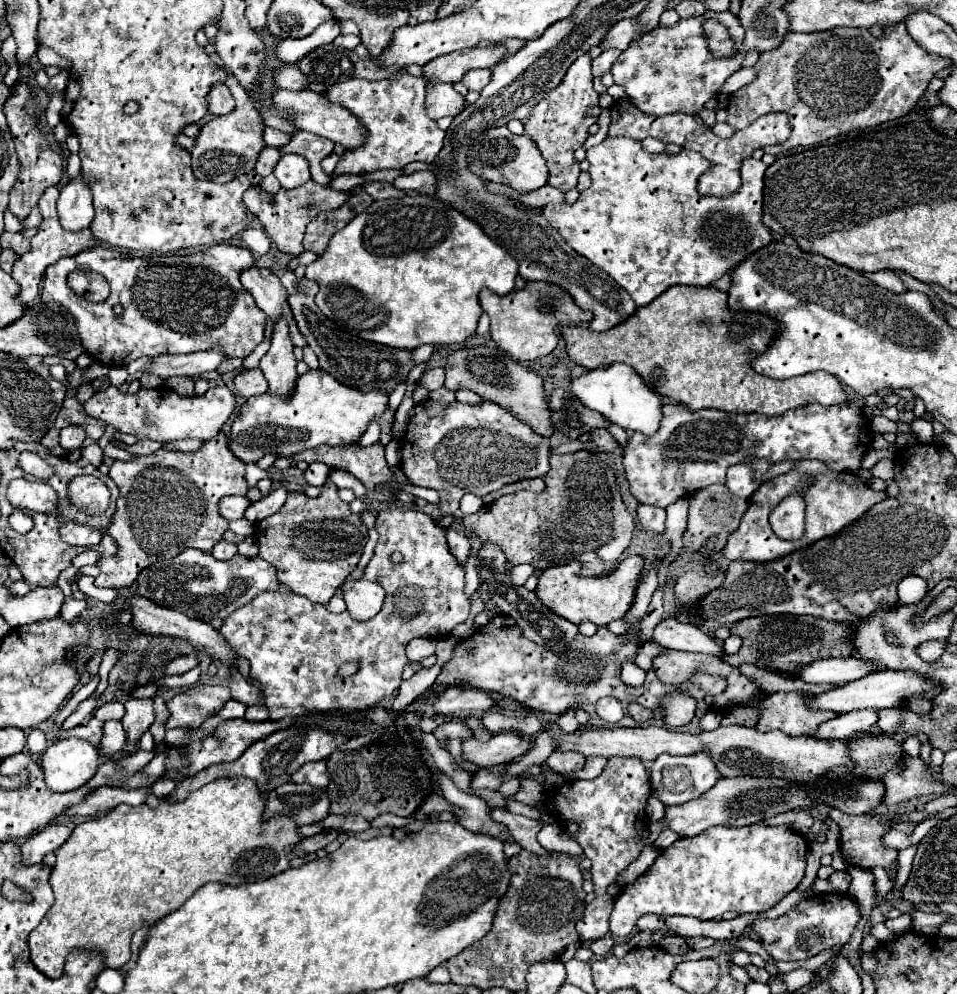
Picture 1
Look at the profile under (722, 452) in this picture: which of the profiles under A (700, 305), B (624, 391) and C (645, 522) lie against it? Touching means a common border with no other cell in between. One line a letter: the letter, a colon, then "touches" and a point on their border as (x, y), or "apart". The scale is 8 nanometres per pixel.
A: touches (752, 412)
B: touches (658, 426)
C: touches (653, 505)

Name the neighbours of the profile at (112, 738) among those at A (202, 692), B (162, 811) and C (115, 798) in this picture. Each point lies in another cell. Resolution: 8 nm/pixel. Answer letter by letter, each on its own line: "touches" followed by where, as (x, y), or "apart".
A: apart
B: apart
C: apart

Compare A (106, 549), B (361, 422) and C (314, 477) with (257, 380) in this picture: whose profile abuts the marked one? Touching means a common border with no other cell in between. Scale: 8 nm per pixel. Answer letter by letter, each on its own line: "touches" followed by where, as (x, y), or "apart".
A: apart
B: touches (257, 395)
C: apart

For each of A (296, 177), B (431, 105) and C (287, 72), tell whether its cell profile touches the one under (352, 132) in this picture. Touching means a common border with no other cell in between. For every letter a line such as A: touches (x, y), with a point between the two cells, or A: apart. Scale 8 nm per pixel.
A: apart
B: apart
C: touches (292, 90)

